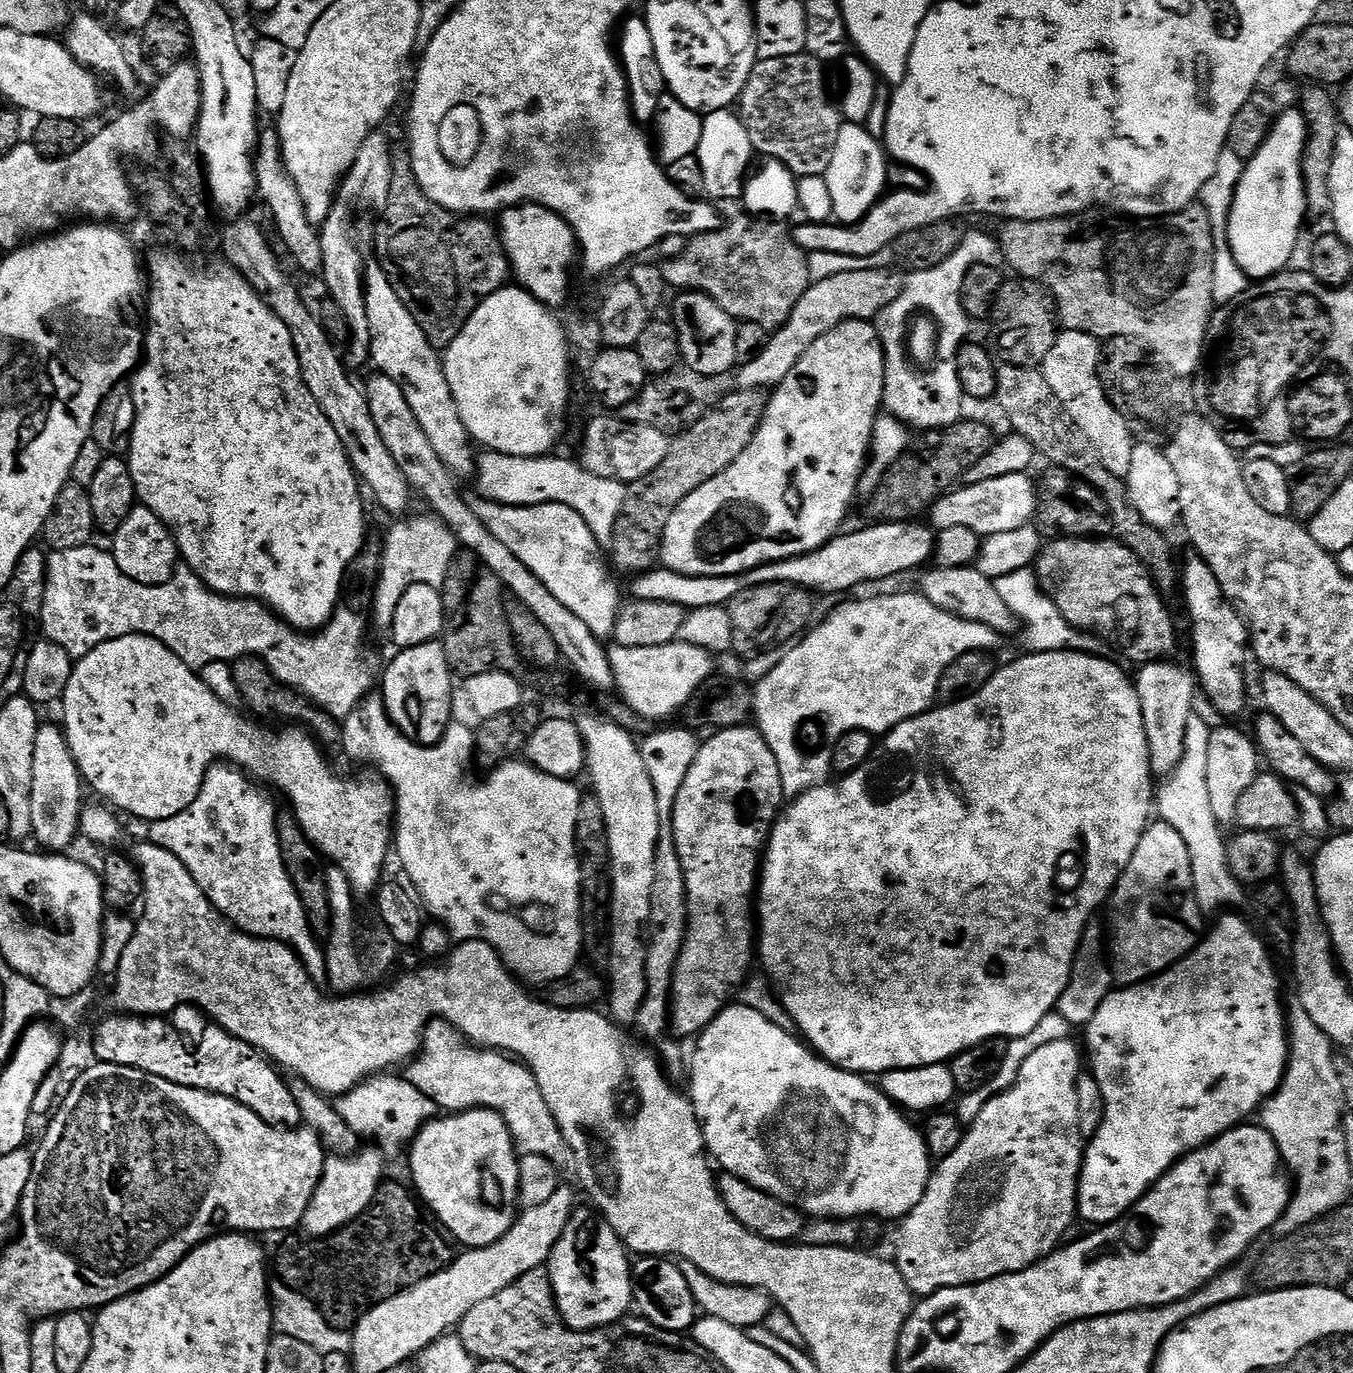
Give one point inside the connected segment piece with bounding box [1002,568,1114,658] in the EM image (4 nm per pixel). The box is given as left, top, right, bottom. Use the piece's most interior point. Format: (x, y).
(1045, 629)

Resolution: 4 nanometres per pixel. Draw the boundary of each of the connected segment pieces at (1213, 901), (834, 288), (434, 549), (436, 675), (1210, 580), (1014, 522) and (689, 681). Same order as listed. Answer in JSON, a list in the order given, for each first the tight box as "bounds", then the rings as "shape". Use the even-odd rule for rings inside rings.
[{"bounds":[1158,714,1246,914],"shape":[[[1194,714],[1186,722],[1186,746],[1184,747],[1184,753],[1182,754],[1182,762],[1178,762],[1178,766],[1173,770],[1172,775],[1167,777],[1163,781],[1164,784],[1159,785],[1158,788],[1158,816],[1161,821],[1170,826],[1174,826],[1174,830],[1178,830],[1178,834],[1182,834],[1182,842],[1186,842],[1186,850],[1190,850],[1190,866],[1192,867],[1192,877],[1194,878],[1194,894],[1196,895],[1196,901],[1200,907],[1201,912],[1205,914],[1211,914],[1211,912],[1219,913],[1221,910],[1232,910],[1235,904],[1240,904],[1244,900],[1244,892],[1246,892],[1245,885],[1239,884],[1234,878],[1234,874],[1230,870],[1228,865],[1228,846],[1226,843],[1226,836],[1223,836],[1222,826],[1214,818],[1214,810],[1210,810],[1210,789],[1206,786],[1206,765],[1208,764],[1209,751],[1210,751],[1210,734],[1212,733],[1212,728],[1210,724],[1207,724],[1206,721],[1200,717],[1200,714]]]},{"bounds":[737,268,905,390],"shape":[[[867,268],[844,271],[831,278],[815,281],[798,300],[783,327],[777,329],[768,340],[763,352],[739,367],[737,387],[742,390],[768,390],[780,384],[798,364],[810,346],[848,320],[871,321],[885,309],[904,289],[905,275],[896,268]]]},{"bounds":[370,514,458,628],"shape":[[[432,514],[427,515],[420,516],[417,519],[406,520],[408,518],[404,518],[395,521],[398,523],[389,530],[386,536],[378,582],[374,588],[373,596],[370,596],[370,620],[374,626],[376,624],[384,626],[384,628],[391,627],[393,621],[396,620],[397,606],[402,600],[402,594],[408,592],[409,589],[417,587],[432,588],[436,591],[443,589],[449,574],[450,562],[458,551],[458,541],[453,531],[447,527],[441,518]]]},{"bounds":[382,639,454,746],"shape":[[[439,639],[428,640],[425,644],[403,649],[395,654],[397,656],[389,664],[386,664],[382,672],[382,684],[384,680],[382,695],[388,717],[392,719],[393,726],[407,740],[413,740],[415,744],[425,746],[436,744],[444,737],[448,725],[454,720],[454,716],[452,716],[452,680],[454,681],[454,676],[448,667],[448,659],[441,641]]]},{"bounds":[1182,555,1250,716],"shape":[[[1189,555],[1188,561],[1182,564],[1182,596],[1188,607],[1188,620],[1192,623],[1192,660],[1194,675],[1199,687],[1208,695],[1208,700],[1224,716],[1240,716],[1244,712],[1244,663],[1250,660],[1250,633],[1247,623],[1238,611],[1224,596],[1218,578],[1214,578],[1214,570],[1201,558]]]},{"bounds":[930,473,1038,537],"shape":[[[1010,473],[1005,477],[987,479],[977,485],[964,484],[936,501],[930,509],[933,529],[945,532],[950,526],[967,526],[980,537],[1006,534],[1009,530],[1029,527],[1038,512],[1038,488],[1031,475]]]},{"bounds":[607,642,714,721],"shape":[[[673,642],[666,646],[626,646],[613,643],[607,649],[610,666],[613,668],[616,688],[621,692],[623,703],[629,704],[645,721],[664,720],[675,714],[679,708],[687,709],[701,686],[713,675],[712,661],[714,656],[698,646]]]}]

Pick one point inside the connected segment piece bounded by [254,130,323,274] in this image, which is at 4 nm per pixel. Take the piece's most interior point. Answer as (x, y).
(273, 183)

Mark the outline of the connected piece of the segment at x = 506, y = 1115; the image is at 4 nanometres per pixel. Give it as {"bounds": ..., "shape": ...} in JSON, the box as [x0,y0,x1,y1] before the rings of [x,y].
{"bounds":[402,1017,573,1170],"shape":[[[431,1017],[423,1025],[419,1051],[403,1067],[402,1075],[418,1090],[426,1092],[443,1111],[494,1110],[506,1122],[517,1155],[538,1154],[550,1159],[560,1170],[573,1163],[572,1151],[562,1138],[562,1132],[542,1098],[541,1087],[527,1065],[495,1049],[467,1046],[463,1036],[446,1018]]]}

